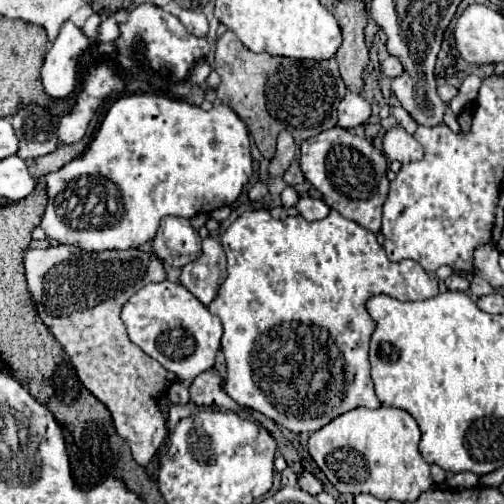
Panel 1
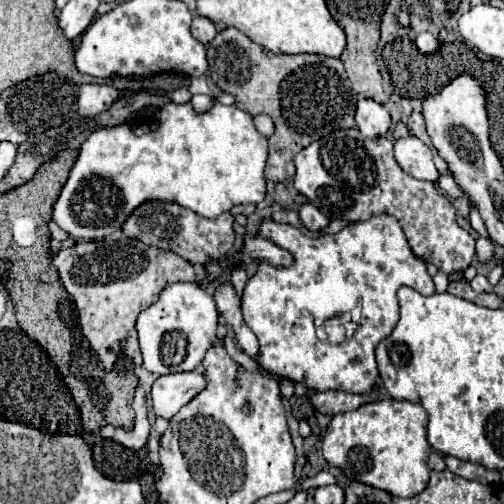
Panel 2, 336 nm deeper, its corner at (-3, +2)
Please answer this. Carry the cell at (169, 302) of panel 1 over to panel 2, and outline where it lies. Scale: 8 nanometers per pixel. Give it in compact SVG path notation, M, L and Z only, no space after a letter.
M196 283L168 285L160 293L160 299L140 313L136 323L144 367L156 375L194 371L202 363L210 345L218 341L216 325L218 325L216 303L200 285Z

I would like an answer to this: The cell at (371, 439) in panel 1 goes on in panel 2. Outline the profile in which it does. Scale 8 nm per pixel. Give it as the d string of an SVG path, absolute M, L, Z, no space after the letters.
M396 399L372 401L354 411L334 415L322 439L322 451L326 461L342 469L348 479L358 479L394 497L414 497L426 489L430 477L428 457L432 447L426 441L426 425L428 413L418 403Z

